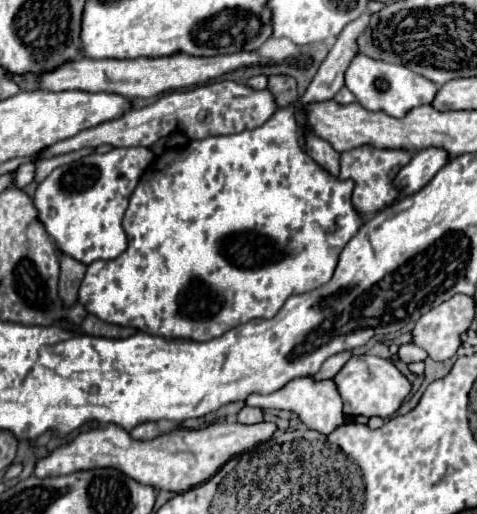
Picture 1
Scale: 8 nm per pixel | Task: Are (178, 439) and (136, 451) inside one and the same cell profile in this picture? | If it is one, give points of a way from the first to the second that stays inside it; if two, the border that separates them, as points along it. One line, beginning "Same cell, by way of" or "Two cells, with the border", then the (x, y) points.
Same cell, by way of (157, 445)

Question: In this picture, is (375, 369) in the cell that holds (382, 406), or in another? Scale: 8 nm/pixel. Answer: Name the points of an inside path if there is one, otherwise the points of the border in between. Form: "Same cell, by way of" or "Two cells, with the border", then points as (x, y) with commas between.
Same cell, by way of (381, 388)

